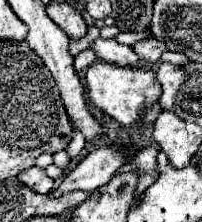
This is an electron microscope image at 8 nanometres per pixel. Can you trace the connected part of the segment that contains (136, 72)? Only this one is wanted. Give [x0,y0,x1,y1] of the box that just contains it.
[86,61,162,127]

